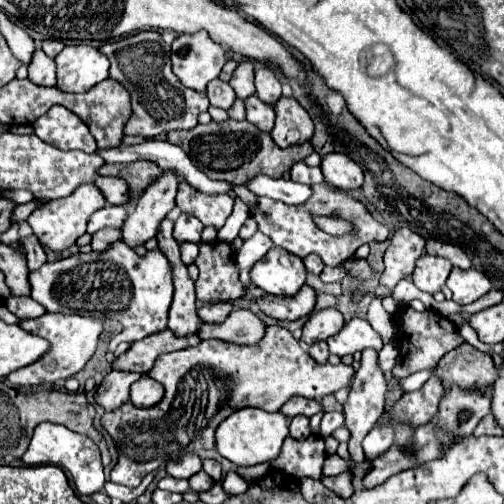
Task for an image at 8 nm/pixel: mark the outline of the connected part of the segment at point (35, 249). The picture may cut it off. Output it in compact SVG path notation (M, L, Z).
M31 234L31 236L27 236L23 240L23 250L25 250L25 256L27 256L27 268L29 270L37 270L37 268L41 268L47 262L45 250L43 250L43 246L37 240L35 234Z

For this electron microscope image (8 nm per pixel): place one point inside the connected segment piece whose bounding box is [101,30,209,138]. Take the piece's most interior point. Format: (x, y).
(141, 63)

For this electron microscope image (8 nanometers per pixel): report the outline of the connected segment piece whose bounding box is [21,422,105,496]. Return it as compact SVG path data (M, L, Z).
M43 422L35 428L35 434L31 438L31 444L27 448L27 452L21 458L27 466L41 466L41 464L53 464L59 466L63 470L67 470L75 482L75 488L85 494L91 496L95 492L103 490L105 484L105 476L103 476L103 464L101 464L101 454L97 444L81 434L71 432L69 428L61 426L61 424L51 424L51 422Z

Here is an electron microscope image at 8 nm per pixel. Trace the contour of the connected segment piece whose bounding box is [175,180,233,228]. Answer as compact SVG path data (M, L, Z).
M185 180L179 182L175 204L181 208L181 212L187 212L199 218L205 226L215 226L215 228L221 228L229 218L229 214L233 212L233 198L229 194L205 196L195 188L189 188Z

